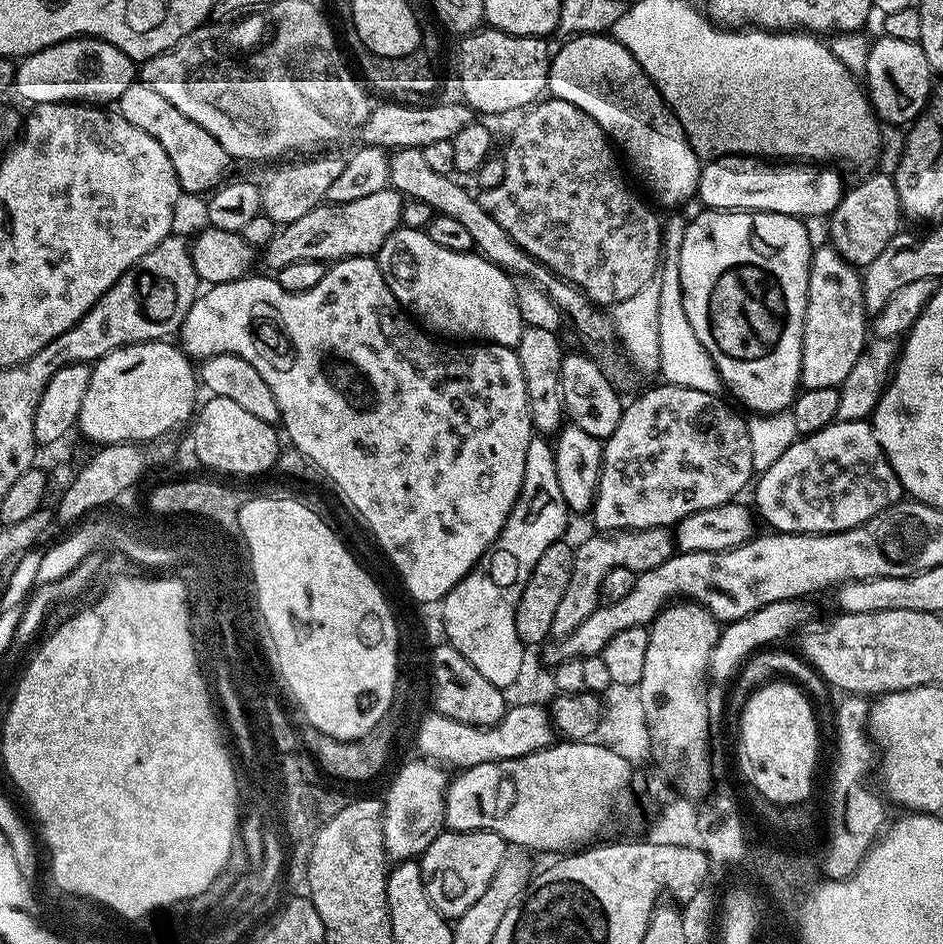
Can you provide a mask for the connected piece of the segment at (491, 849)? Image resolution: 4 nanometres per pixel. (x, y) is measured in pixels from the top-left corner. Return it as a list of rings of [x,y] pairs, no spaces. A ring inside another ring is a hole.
[[[484,828],[438,833],[418,860],[430,902],[445,918],[455,918],[470,910],[470,906],[474,906],[474,902],[486,894],[486,886],[490,886],[490,878],[498,874],[498,866],[502,866],[505,855],[506,841],[496,832],[488,832]]]

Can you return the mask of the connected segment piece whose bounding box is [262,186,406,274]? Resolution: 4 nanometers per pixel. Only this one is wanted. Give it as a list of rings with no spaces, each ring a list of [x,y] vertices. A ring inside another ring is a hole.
[[[389,186],[377,190],[367,198],[354,202],[318,205],[295,222],[283,225],[262,249],[262,264],[275,274],[294,262],[335,262],[355,256],[375,257],[380,248],[401,227],[400,219],[406,200],[395,188]]]

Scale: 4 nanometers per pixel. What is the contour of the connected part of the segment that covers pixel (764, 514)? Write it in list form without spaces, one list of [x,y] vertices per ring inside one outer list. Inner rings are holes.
[[[843,420],[833,421],[823,430],[813,432],[809,436],[797,439],[790,447],[787,448],[785,454],[774,462],[773,466],[768,467],[764,472],[759,475],[754,489],[754,503],[757,515],[763,520],[766,520],[768,526],[773,531],[779,532],[796,532],[796,533],[836,533],[842,530],[852,529],[856,525],[865,524],[871,517],[877,516],[882,510],[889,508],[890,505],[897,504],[901,501],[904,491],[901,486],[900,479],[894,474],[894,470],[888,464],[884,451],[878,445],[877,439],[874,438],[871,425],[865,420]]]

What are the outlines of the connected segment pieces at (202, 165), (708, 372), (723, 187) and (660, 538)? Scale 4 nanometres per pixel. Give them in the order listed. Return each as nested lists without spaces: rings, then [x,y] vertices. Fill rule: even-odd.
[[[135,82],[122,94],[118,101],[118,111],[132,126],[142,130],[142,134],[150,134],[150,138],[154,138],[156,148],[166,158],[170,158],[170,166],[174,166],[174,174],[185,193],[208,194],[225,183],[230,164],[226,150],[218,146],[214,134],[206,134],[198,122],[190,122],[190,118],[186,118],[186,114],[182,114],[182,110],[177,110],[171,102],[166,102],[162,94],[154,94],[154,90]]]
[[[672,214],[662,224],[660,241],[661,262],[658,269],[660,289],[658,290],[658,354],[660,355],[659,375],[669,384],[690,386],[690,390],[706,390],[706,394],[717,394],[721,391],[720,375],[702,342],[698,342],[698,334],[694,334],[694,326],[690,326],[690,318],[686,318],[686,306],[682,306],[682,274],[680,273],[680,255],[682,254],[682,237],[686,234],[689,217]]]
[[[719,156],[701,167],[696,196],[705,209],[717,208],[723,212],[773,212],[787,216],[821,216],[827,218],[844,197],[846,183],[832,166],[817,166],[812,162],[773,162],[758,156]]]
[[[633,528],[626,532],[610,532],[595,534],[584,540],[574,552],[574,570],[570,570],[570,583],[566,586],[566,594],[562,594],[562,602],[554,614],[552,636],[563,638],[574,634],[586,618],[601,603],[600,587],[602,578],[615,568],[625,568],[634,573],[654,570],[654,566],[662,566],[674,555],[674,536],[668,528]]]

